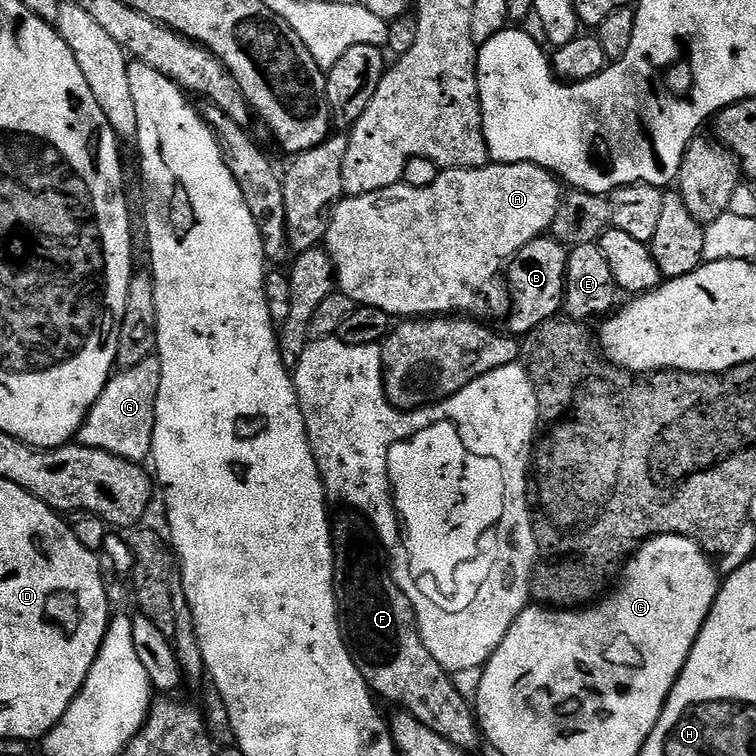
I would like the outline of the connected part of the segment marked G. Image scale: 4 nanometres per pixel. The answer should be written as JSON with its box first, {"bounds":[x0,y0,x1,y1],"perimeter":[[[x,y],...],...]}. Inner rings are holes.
{"bounds":[78,355,162,461],"perimeter":[[[155,355],[146,357],[136,366],[117,371],[102,390],[98,402],[88,411],[78,433],[79,443],[85,448],[106,450],[123,460],[147,461],[154,442],[158,386],[162,386],[162,370]]]}

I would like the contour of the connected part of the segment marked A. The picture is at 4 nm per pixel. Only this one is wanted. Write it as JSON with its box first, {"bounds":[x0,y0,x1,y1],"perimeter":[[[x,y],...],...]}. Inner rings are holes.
{"bounds":[323,162,562,318],"perimeter":[[[490,162],[484,168],[446,168],[439,173],[441,176],[433,178],[429,184],[421,188],[415,188],[409,182],[395,184],[392,188],[374,190],[370,194],[361,196],[348,196],[341,199],[331,209],[328,221],[328,233],[324,235],[323,247],[332,259],[332,265],[336,271],[336,284],[339,291],[345,292],[357,306],[378,306],[378,310],[386,310],[393,318],[436,318],[441,314],[471,314],[476,318],[484,318],[484,315],[492,308],[492,300],[484,287],[503,273],[506,262],[522,250],[531,240],[537,240],[551,229],[555,215],[562,203],[562,184],[553,173],[539,168],[537,164],[497,164]]]}

